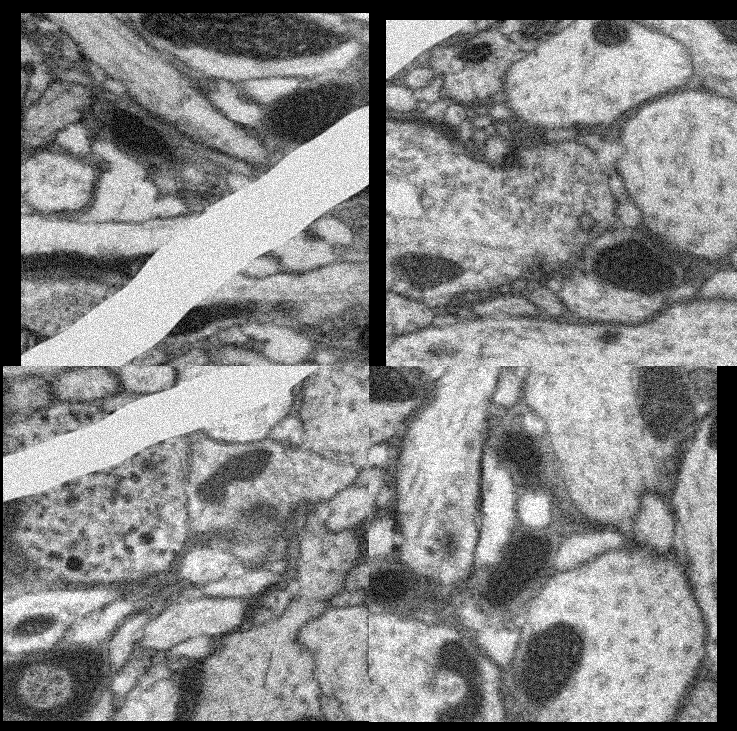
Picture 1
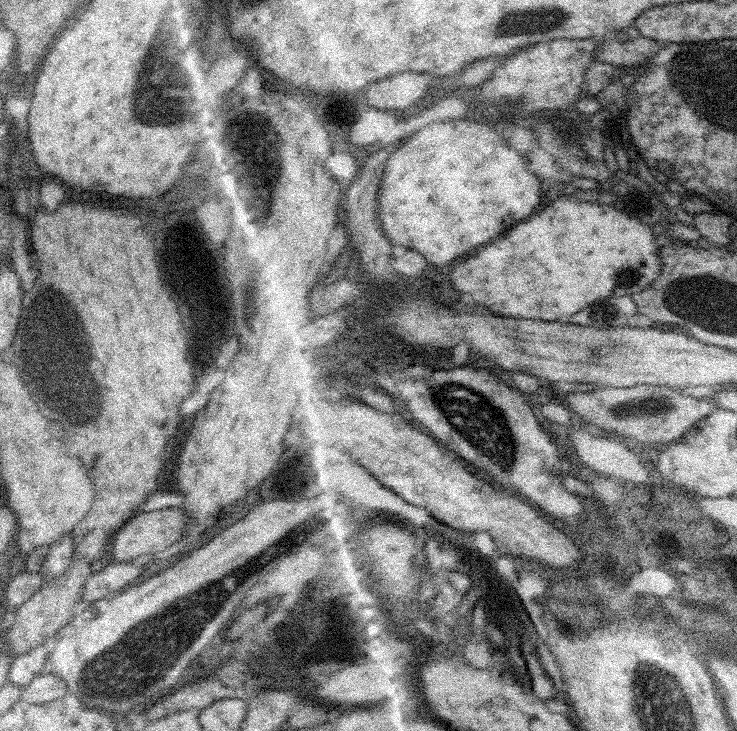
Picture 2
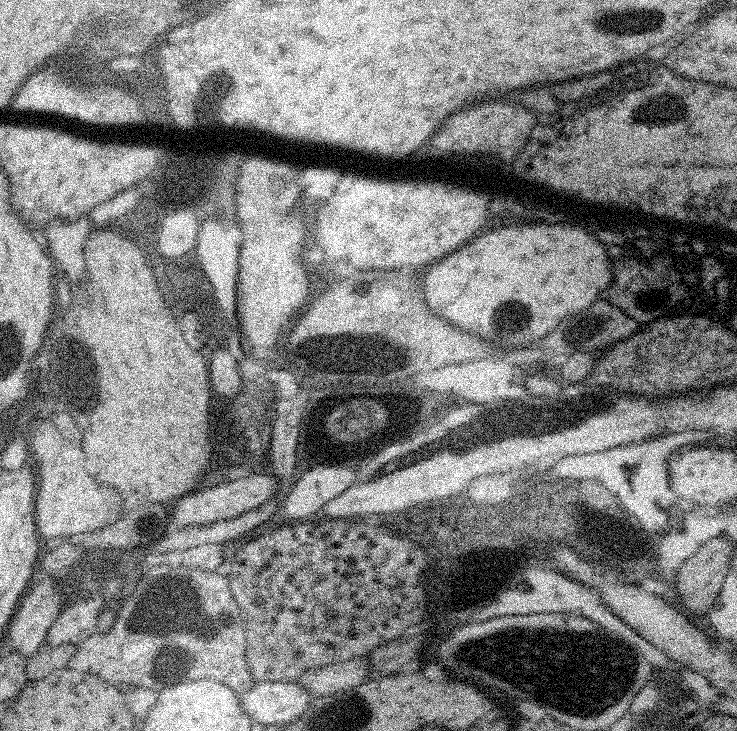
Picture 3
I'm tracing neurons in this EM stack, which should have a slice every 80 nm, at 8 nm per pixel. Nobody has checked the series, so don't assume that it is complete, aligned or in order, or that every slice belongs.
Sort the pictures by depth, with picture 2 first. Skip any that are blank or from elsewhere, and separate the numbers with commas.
2, 1, 3

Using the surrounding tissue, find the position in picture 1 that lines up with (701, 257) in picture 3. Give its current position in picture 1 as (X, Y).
(433, 90)

